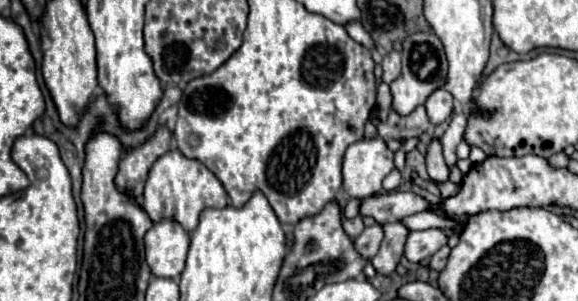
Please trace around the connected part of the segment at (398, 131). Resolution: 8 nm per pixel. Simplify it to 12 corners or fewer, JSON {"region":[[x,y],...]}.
{"region":[[425,107],[405,117],[389,111],[385,121],[374,108],[370,120],[383,139],[419,137],[431,125]]}

